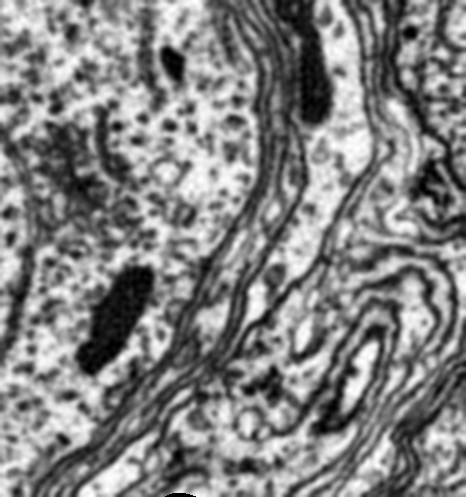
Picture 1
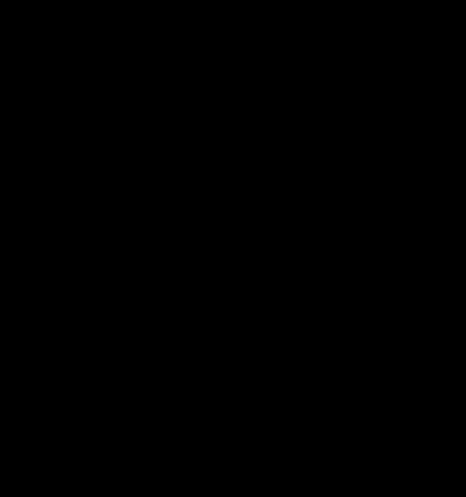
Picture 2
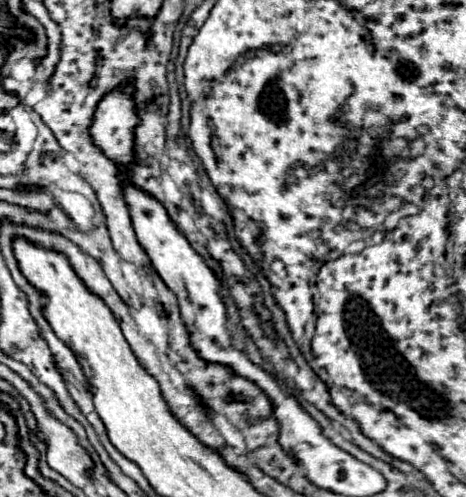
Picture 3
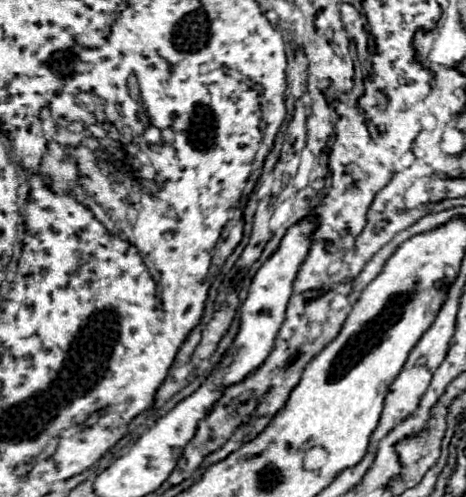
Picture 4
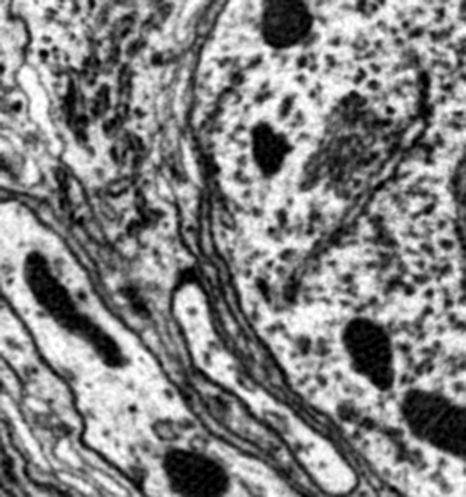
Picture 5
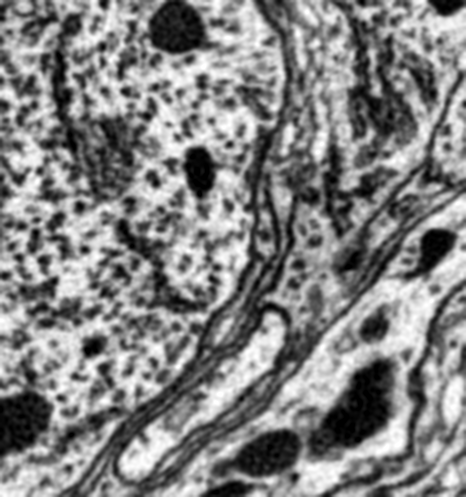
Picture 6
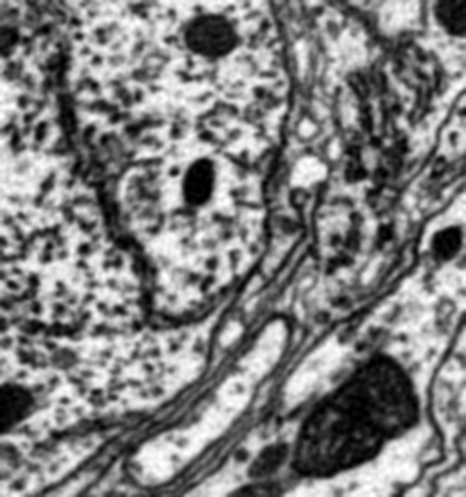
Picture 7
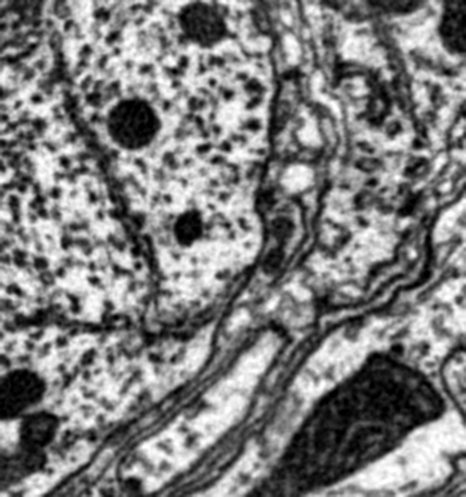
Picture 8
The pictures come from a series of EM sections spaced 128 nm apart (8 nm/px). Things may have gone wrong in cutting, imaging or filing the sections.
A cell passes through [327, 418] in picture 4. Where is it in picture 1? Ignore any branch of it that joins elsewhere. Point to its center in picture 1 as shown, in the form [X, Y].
[362, 365]

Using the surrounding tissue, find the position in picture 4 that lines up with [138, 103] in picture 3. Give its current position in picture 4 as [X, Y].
[326, 105]

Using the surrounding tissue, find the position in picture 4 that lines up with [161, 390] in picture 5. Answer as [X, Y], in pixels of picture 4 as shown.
[303, 394]

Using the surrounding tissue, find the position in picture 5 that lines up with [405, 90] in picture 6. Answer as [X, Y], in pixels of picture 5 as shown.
[73, 92]

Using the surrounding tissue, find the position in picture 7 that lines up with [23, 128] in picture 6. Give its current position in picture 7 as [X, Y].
[10, 134]

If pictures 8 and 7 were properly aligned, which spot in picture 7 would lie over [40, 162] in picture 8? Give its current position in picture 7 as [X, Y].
[35, 184]

